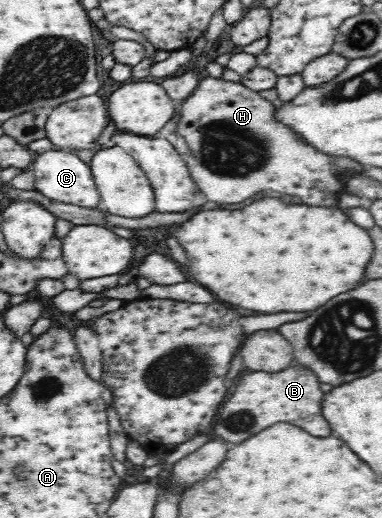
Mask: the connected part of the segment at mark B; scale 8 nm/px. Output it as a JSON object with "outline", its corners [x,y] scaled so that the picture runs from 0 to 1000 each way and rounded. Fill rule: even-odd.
{"outline":[[[793,707],[736,714],[720,722],[657,718],[641,722],[615,741],[615,757],[584,776],[558,830],[589,853],[620,857],[715,822],[720,815],[762,815],[819,842],[856,846],[866,838],[866,826],[840,799],[840,772],[846,772],[846,757],[835,753],[835,737],[825,722]]]}

